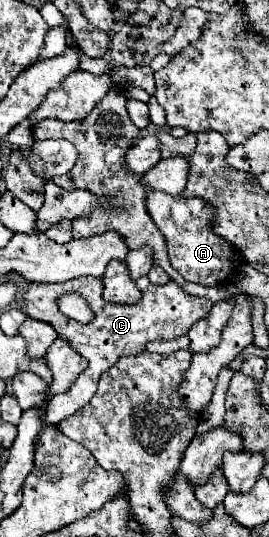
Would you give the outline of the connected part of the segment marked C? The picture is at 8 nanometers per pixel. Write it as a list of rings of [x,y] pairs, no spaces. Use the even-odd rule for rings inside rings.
[[[88,276],[78,277],[74,279],[74,283],[32,283],[24,295],[28,317],[52,325],[58,331],[58,335],[66,339],[72,349],[76,349],[76,353],[88,359],[88,367],[80,373],[80,377],[72,383],[72,387],[66,393],[54,395],[48,401],[44,419],[50,425],[56,425],[66,417],[74,415],[78,409],[82,409],[96,393],[98,377],[106,369],[110,369],[120,357],[144,351],[144,345],[148,341],[174,339],[186,335],[188,329],[202,317],[206,317],[206,313],[212,309],[212,303],[208,299],[186,295],[174,281],[162,287],[150,285],[148,291],[142,293],[142,299],[136,305],[108,305],[104,303],[102,292],[102,279]],[[66,293],[76,293],[88,301],[90,309],[94,311],[94,319],[90,323],[79,323],[69,319],[58,309],[58,297]]]

